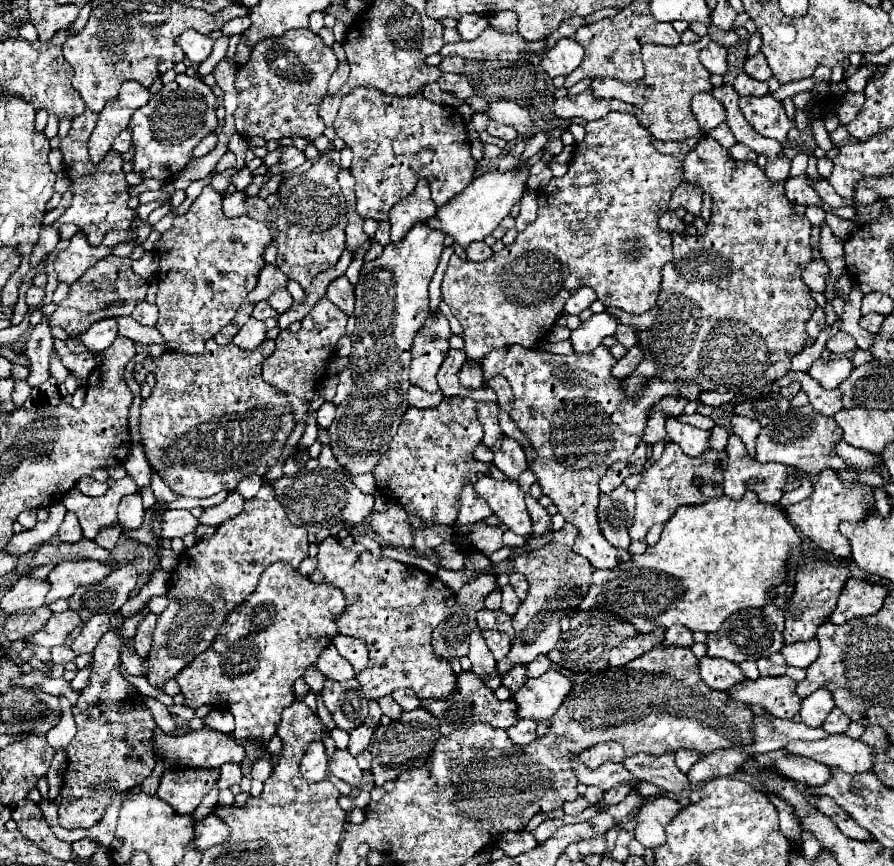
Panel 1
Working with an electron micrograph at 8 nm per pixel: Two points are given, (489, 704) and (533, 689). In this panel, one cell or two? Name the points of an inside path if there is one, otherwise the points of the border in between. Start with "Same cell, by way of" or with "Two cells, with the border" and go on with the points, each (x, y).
Two cells, with the border (511, 699), (513, 700), (513, 703), (516, 703), (516, 709), (514, 710), (514, 714), (517, 715), (517, 719), (519, 719)

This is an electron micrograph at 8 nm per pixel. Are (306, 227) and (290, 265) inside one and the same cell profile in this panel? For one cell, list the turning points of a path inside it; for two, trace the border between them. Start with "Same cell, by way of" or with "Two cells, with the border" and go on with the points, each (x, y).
Same cell, by way of (298, 247)

